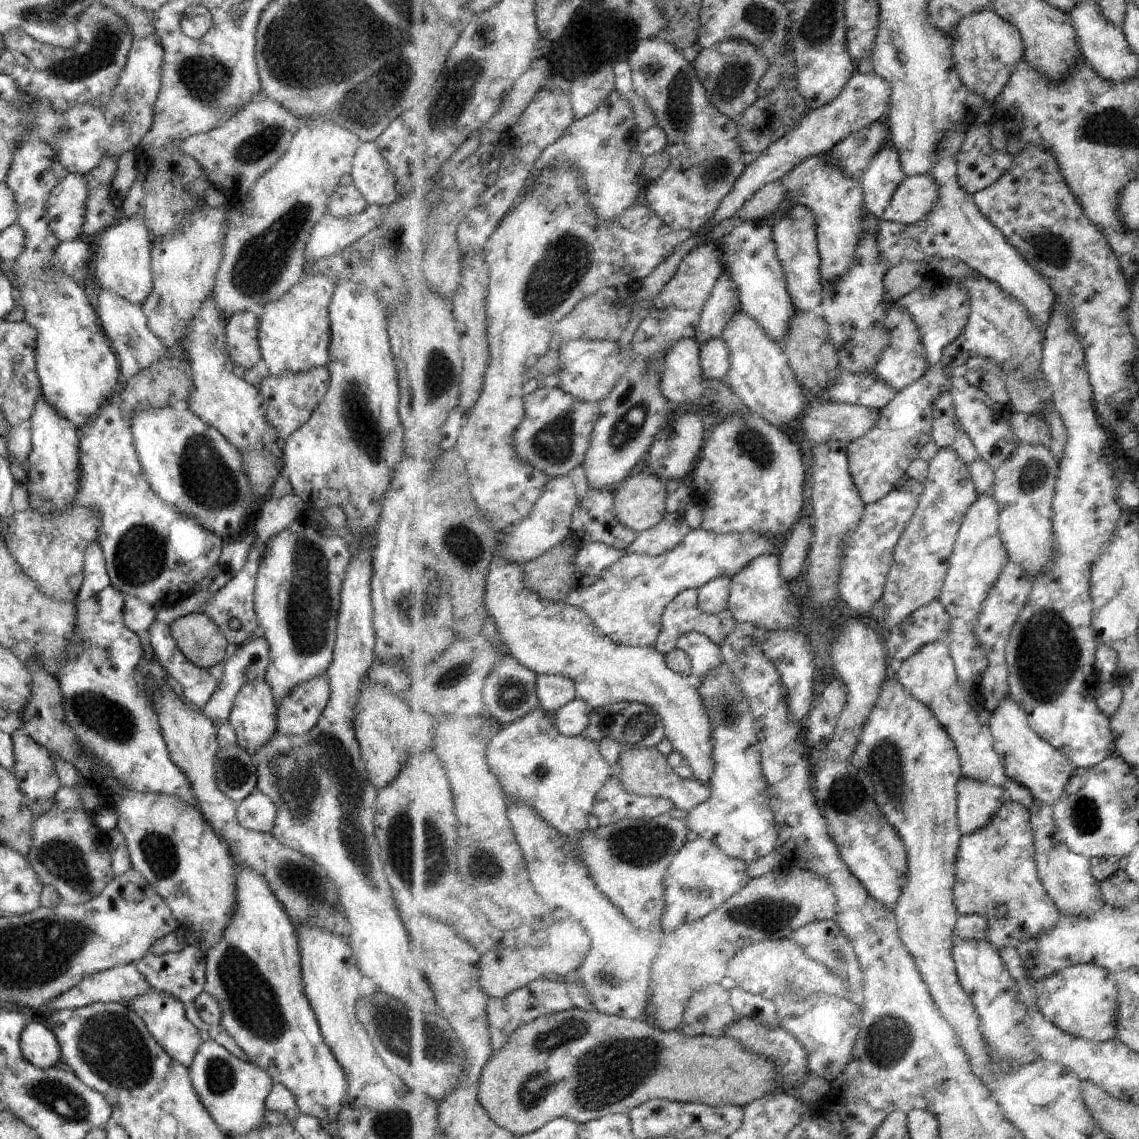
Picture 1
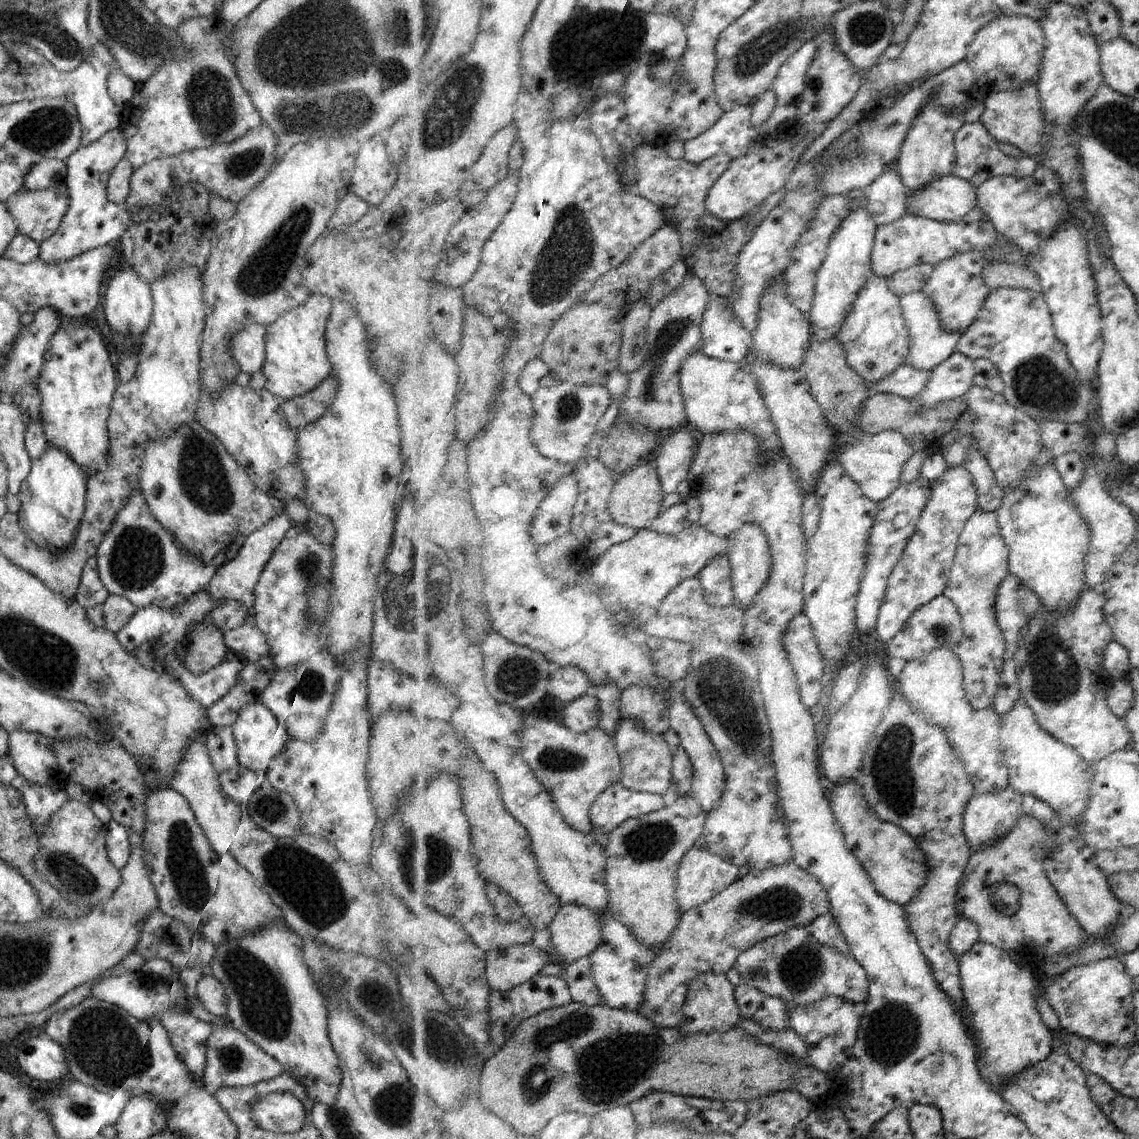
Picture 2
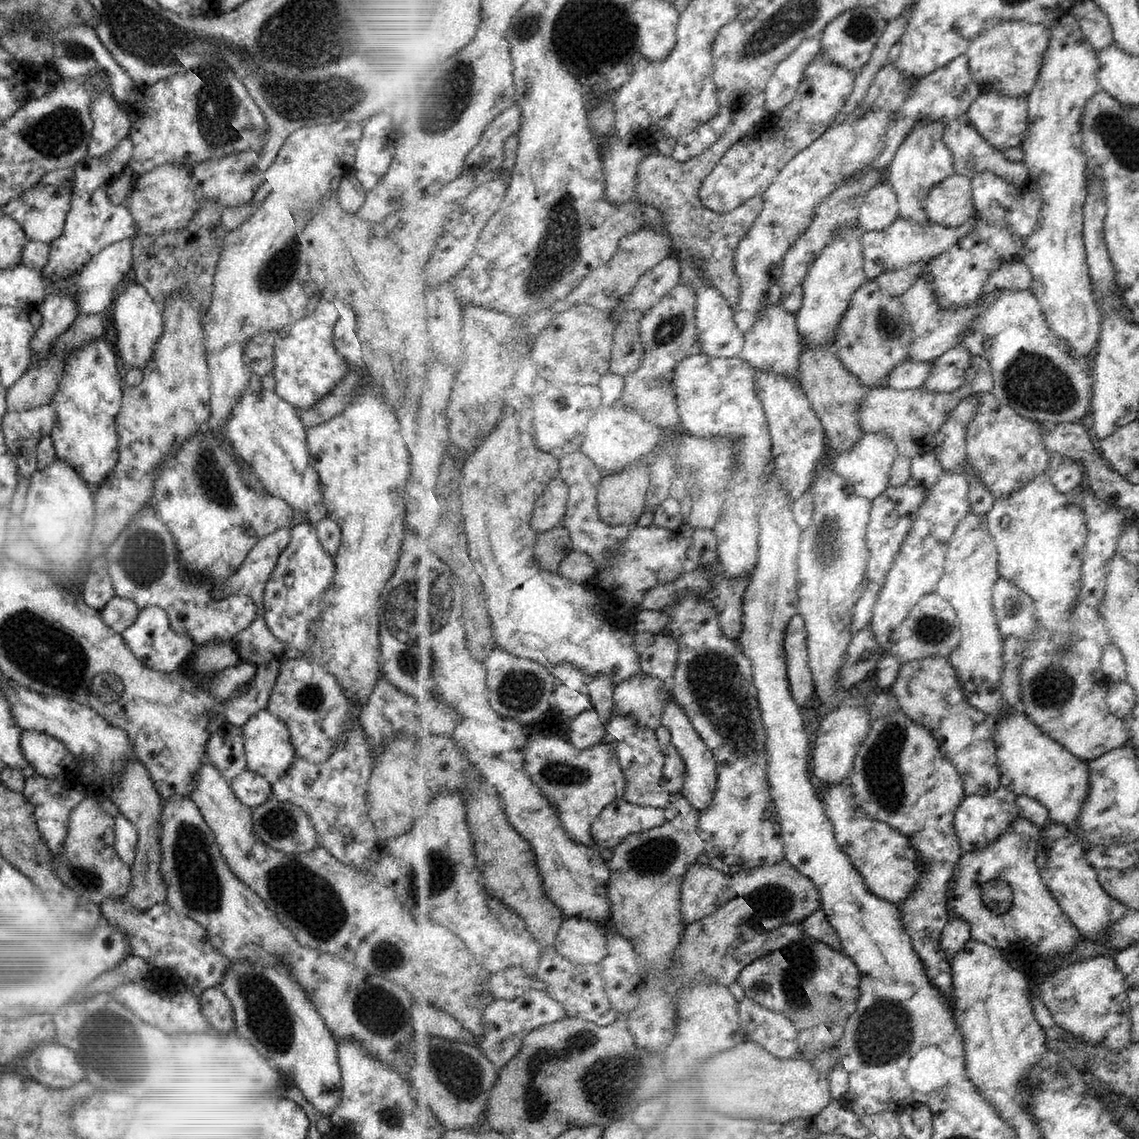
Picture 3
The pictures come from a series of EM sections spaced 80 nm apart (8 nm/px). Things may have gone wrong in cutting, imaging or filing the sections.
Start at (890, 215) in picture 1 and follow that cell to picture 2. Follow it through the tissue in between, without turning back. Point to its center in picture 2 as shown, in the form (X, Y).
(951, 199)

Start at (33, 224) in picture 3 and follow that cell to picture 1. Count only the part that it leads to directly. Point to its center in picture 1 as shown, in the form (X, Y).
(65, 215)

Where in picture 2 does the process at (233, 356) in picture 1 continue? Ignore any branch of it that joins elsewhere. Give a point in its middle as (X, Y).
(246, 349)

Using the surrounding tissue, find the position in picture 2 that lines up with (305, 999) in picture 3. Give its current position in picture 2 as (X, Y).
(302, 985)

